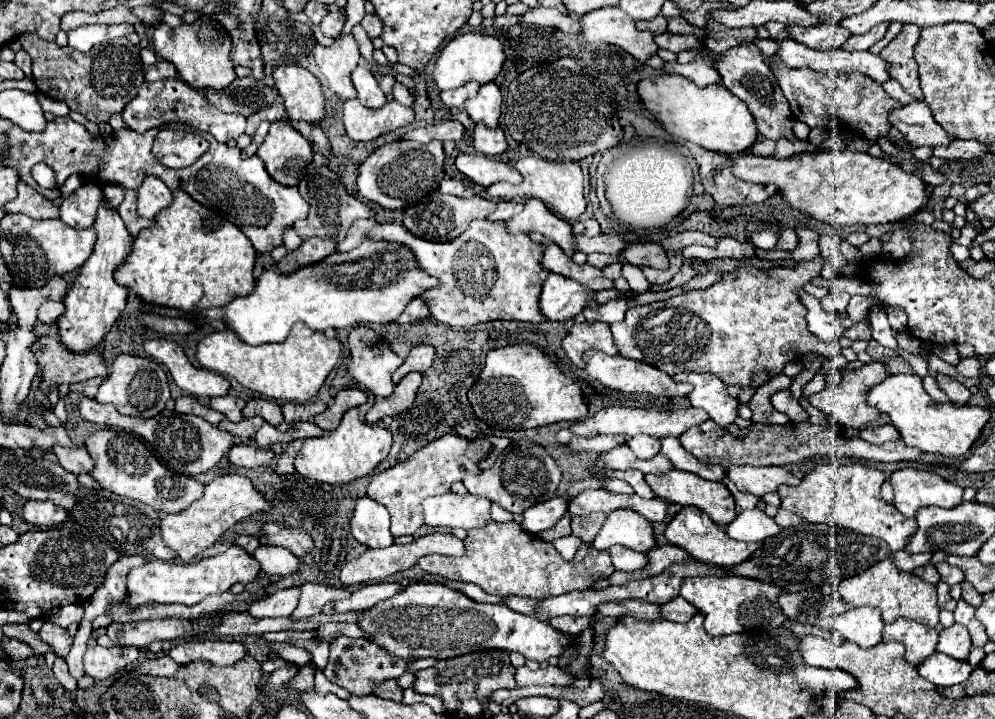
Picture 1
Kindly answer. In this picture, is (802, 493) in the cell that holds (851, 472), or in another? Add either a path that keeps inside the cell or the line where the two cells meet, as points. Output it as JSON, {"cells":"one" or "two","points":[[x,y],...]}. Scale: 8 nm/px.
{"cells":"one","points":[[816,477]]}

